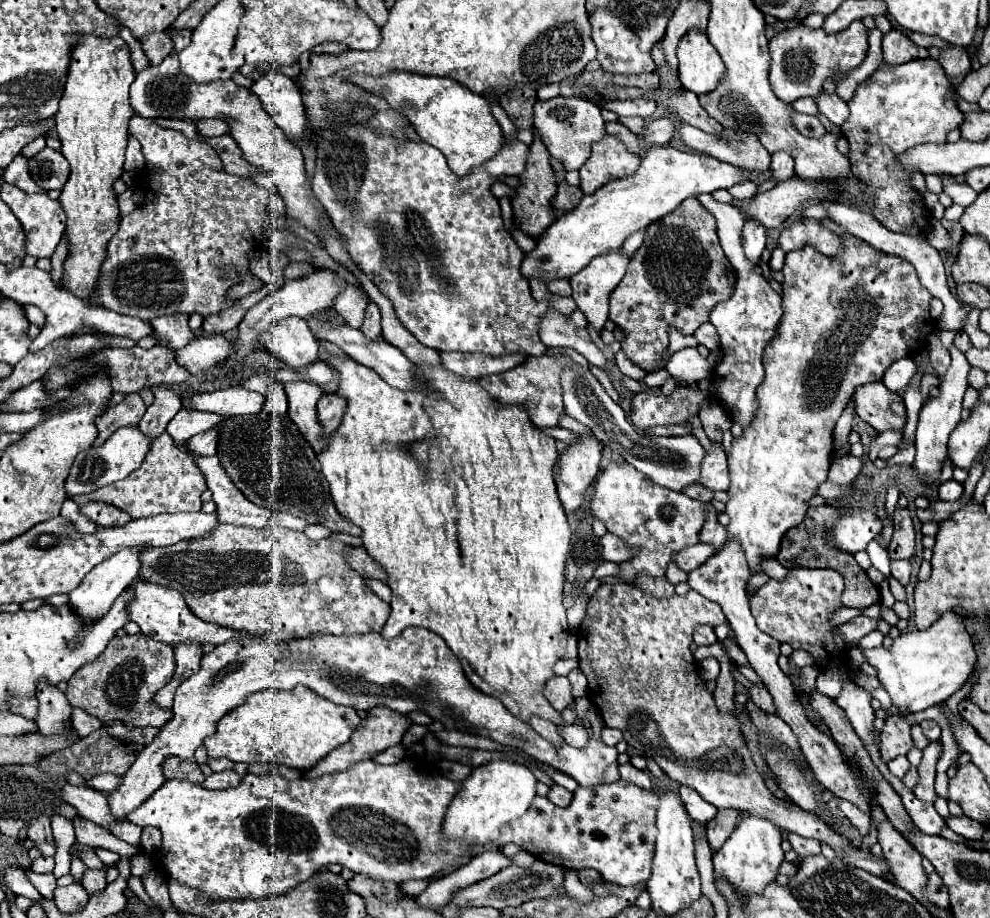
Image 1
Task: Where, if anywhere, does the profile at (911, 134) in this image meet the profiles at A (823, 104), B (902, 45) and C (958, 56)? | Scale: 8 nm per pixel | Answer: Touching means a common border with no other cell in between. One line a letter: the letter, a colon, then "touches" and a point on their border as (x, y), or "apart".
A: touches (848, 113)
B: touches (905, 62)
C: touches (945, 73)

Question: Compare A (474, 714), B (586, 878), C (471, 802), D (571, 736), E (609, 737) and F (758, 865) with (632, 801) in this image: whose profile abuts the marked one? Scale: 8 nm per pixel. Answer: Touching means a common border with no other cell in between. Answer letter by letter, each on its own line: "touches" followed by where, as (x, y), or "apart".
A: touches (591, 787)
B: touches (595, 869)
C: touches (514, 819)
D: apart
E: apart
F: apart

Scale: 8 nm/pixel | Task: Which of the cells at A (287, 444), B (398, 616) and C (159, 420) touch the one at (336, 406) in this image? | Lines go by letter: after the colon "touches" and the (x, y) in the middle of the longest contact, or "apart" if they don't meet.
A: apart
B: touches (343, 414)
C: apart

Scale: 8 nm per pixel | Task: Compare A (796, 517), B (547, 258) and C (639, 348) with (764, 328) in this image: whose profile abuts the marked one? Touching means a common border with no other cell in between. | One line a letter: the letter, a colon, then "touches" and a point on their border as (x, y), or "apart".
A: touches (763, 362)
B: touches (702, 193)
C: touches (724, 254)

